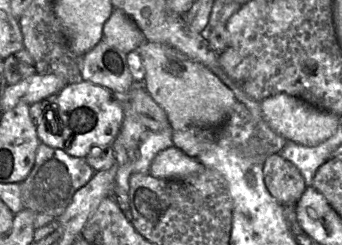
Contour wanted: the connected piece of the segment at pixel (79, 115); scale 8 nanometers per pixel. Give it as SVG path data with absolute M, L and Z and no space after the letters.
M81 80L68 83L57 92L36 124L41 143L58 148L70 156L85 158L97 146L112 144L124 118L121 102L106 88Z

